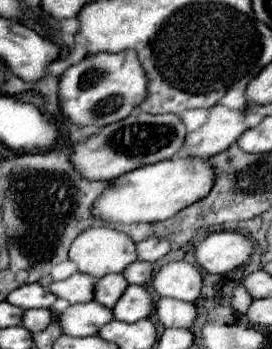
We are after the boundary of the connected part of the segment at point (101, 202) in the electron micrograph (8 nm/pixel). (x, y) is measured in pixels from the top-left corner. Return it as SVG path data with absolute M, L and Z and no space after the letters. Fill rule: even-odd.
M175 156L161 164L137 168L113 180L103 194L95 200L91 214L111 224L139 224L139 222L161 222L175 216L179 210L201 200L213 186L213 168L207 160Z

